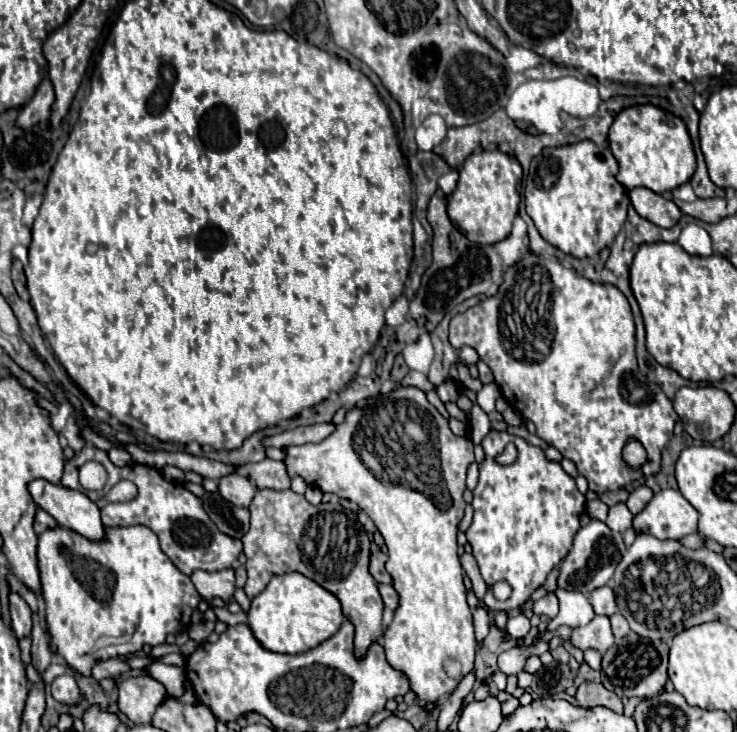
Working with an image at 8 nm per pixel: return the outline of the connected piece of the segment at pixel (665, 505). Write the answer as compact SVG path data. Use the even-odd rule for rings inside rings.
M661 490L653 496L643 512L633 518L637 532L653 534L661 540L677 540L697 532L699 512L677 490Z

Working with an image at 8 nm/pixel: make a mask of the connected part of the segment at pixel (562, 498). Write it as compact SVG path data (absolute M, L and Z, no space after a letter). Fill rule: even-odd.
M491 430L483 438L481 446L485 452L485 460L479 464L479 482L473 490L473 502L471 502L473 522L467 528L465 536L473 548L473 556L477 560L479 570L481 570L481 576L483 576L485 584L489 586L487 594L483 598L485 606L491 610L505 610L507 608L505 602L511 602L509 608L517 608L523 602L527 602L527 598L539 586L543 586L547 574L555 568L555 564L559 564L567 556L567 552L573 544L573 536L579 530L579 516L585 510L585 496L577 490L575 480L561 468L559 462L547 460L543 448L531 446L529 442L525 442L519 436L513 436L509 432ZM509 442L513 442L517 446L517 460L513 464L507 464L507 466L497 464L495 456L501 454ZM497 580L505 580L513 590L505 602L497 600L491 592L491 586Z

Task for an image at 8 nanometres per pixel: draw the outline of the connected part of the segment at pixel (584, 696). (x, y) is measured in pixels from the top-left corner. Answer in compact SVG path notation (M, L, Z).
M583 680L575 694L579 706L593 708L593 706L605 706L617 714L623 714L623 704L615 692L609 692L601 682Z

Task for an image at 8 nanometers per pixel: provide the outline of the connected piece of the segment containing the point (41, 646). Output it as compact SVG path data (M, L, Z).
M33 614L33 646L31 646L31 662L35 666L35 670L39 672L39 676L47 670L47 666L51 664L51 650L49 650L49 642L47 642L47 634L41 626L41 622L37 620L37 616Z

